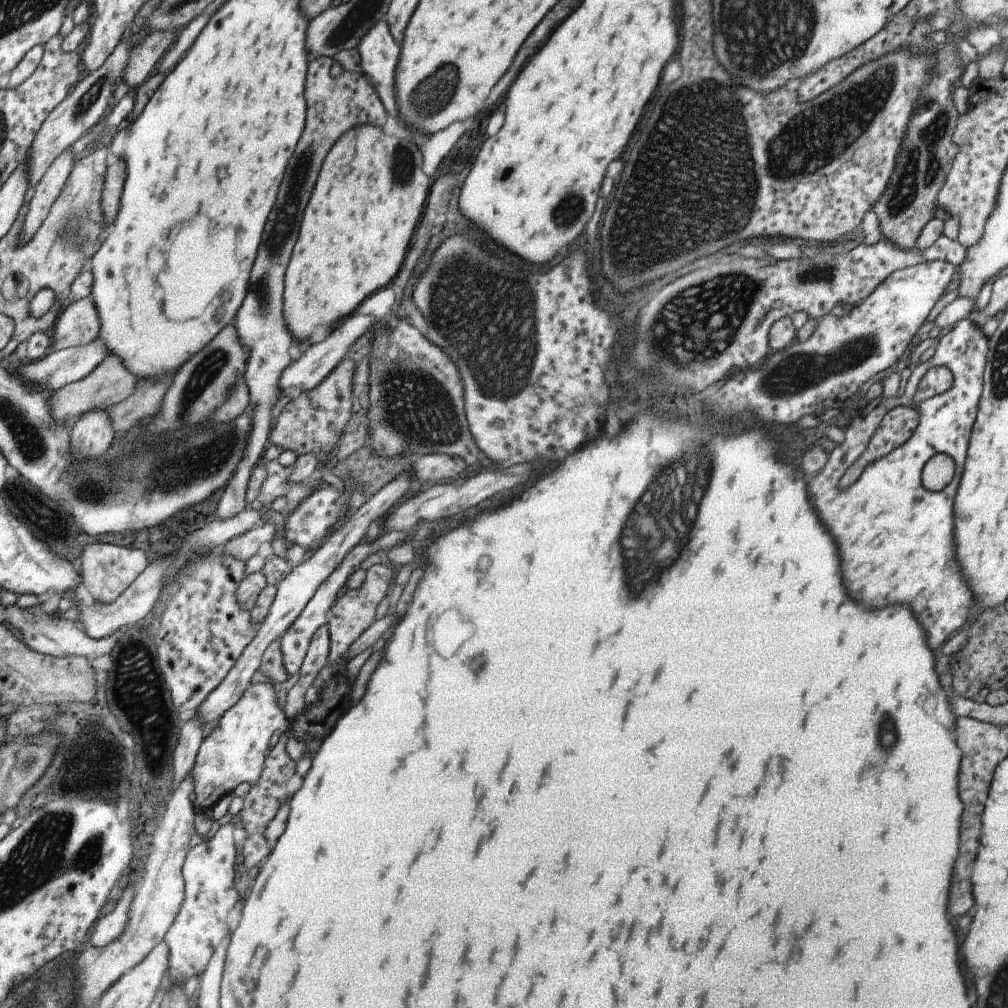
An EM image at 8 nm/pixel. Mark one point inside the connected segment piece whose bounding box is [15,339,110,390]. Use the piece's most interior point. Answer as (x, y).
(58, 368)

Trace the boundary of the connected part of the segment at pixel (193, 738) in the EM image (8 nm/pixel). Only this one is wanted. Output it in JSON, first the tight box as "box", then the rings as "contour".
{"box":[172,716,204,784],"contour":[[[196,716],[184,721],[181,726],[178,744],[172,756],[172,770],[174,771],[174,784],[180,784],[188,774],[191,774],[195,758],[204,742],[204,724]]]}

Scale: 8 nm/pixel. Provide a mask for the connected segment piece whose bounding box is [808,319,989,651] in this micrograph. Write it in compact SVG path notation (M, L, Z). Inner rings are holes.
M962 319L960 322L956 324L946 334L943 336L938 345L935 346L935 354L930 358L930 360L924 362L917 366L911 374L907 386L903 396L900 397L892 397L886 398L884 396L878 397L875 401L871 400L863 406L856 410L854 415L852 416L852 420L845 427L845 439L839 443L835 449L830 452L827 457L826 464L824 468L816 474L816 476L811 477L810 486L808 486L808 492L812 494L812 502L814 502L814 506L816 506L816 510L818 510L818 514L820 514L820 518L824 518L826 520L826 524L828 524L828 530L836 536L836 540L838 542L842 542L842 570L844 570L844 584L846 584L846 588L850 590L850 594L852 594L852 598L856 600L856 602L860 602L860 604L864 604L864 606L868 606L868 608L884 608L884 606L888 606L888 604L896 604L896 600L898 600L898 604L908 604L908 606L912 606L914 604L914 612L916 612L916 618L918 618L918 622L920 622L920 626L924 628L924 632L926 632L926 638L928 638L928 646L930 646L930 650L935 650L942 648L942 644L944 644L948 640L948 636L952 634L952 632L956 632L956 630L960 630L962 626L964 626L964 622L968 620L968 614L970 614L970 610L972 610L972 606L974 606L974 598L972 598L972 590L970 590L970 586L968 586L968 582L966 582L966 578L962 576L960 578L960 566L958 566L958 562L956 562L956 548L954 548L954 510L952 510L952 506L954 506L954 496L956 496L956 490L958 490L958 486L960 484L960 478L962 476L962 470L964 470L965 460L967 457L967 450L969 446L969 440L972 432L972 428L974 426L974 422L976 420L979 400L983 391L983 376L984 376L984 368L986 366L986 356L989 350L989 339L986 338L986 334L982 332L981 328L978 328L972 320ZM932 367L946 367L950 369L952 372L952 376L954 378L952 383L952 388L947 390L943 394L939 394L933 396L932 398L924 399L920 404L914 404L914 395L917 391L918 384L920 384L920 380L924 378L924 374L930 370ZM898 406L914 406L916 410L918 410L919 423L914 431L914 434L900 447L896 448L896 450L892 450L890 454L886 454L882 457L879 457L876 460L872 460L872 462L868 462L868 466L864 466L864 472L860 474L860 478L856 480L850 488L846 488L846 490L840 490L838 488L838 482L840 482L841 476L864 454L864 450L866 450L867 444L870 442L873 433L878 430L878 426L880 426L879 422L886 416L886 413L889 410L892 410L894 407ZM934 454L947 454L955 460L956 474L954 474L954 478L952 478L952 482L946 486L946 488L942 488L942 490L934 491L928 490L922 484L922 470L934 456Z

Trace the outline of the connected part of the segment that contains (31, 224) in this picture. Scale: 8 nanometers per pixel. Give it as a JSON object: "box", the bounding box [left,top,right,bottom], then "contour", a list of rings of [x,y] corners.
{"box":[18,147,74,244],"contour":[[[72,147],[68,148],[66,152],[62,152],[34,187],[36,191],[28,204],[28,212],[26,212],[18,242],[22,242],[22,244],[30,242],[42,226],[42,221],[48,216],[52,203],[62,192],[62,188],[72,172],[74,156]]]}

